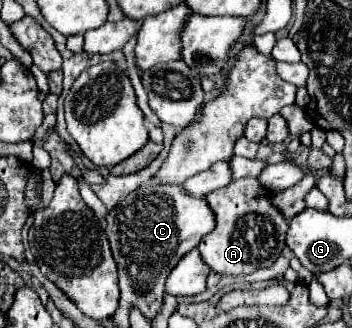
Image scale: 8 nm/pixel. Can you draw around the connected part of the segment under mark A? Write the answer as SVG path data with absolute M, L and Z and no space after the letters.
M235 179L227 187L209 193L207 203L215 211L217 227L201 239L197 249L213 273L245 275L273 265L285 249L289 221L285 221L283 213L271 205L269 191L259 183L259 179Z

